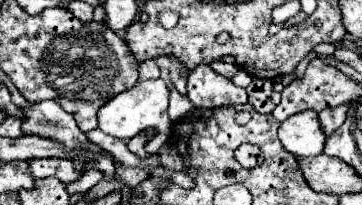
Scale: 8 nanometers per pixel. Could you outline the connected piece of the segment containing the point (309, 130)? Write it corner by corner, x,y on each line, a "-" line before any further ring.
305,110
281,122
279,140
293,156
317,156
323,154
327,136
319,124
317,112

